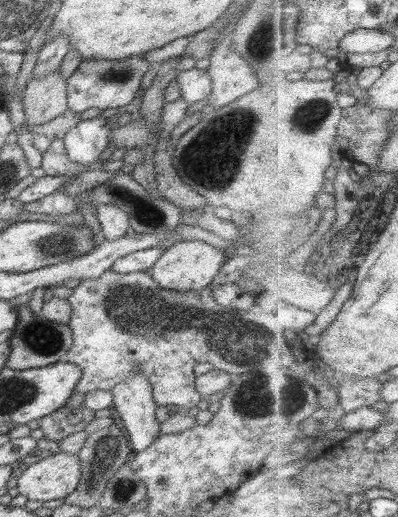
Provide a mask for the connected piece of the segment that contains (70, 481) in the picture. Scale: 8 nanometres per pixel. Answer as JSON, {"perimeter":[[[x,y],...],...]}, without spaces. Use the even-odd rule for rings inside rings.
{"perimeter":[[[58,452],[17,473],[17,488],[29,501],[63,499],[78,487],[82,463],[78,454]]]}

